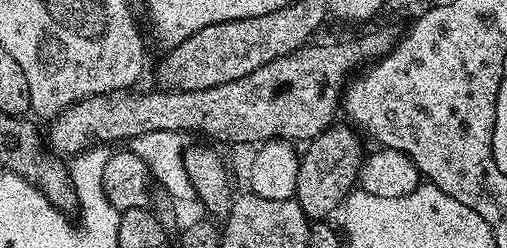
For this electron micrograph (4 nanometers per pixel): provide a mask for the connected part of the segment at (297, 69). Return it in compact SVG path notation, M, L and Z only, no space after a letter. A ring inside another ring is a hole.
M379 28L376 32L367 32L364 36L357 37L356 40L343 40L340 44L319 44L316 48L304 46L287 56L277 57L259 69L253 70L252 73L245 74L243 78L225 82L224 85L213 86L211 89L188 92L164 90L103 92L99 96L90 96L70 104L63 112L60 112L50 121L51 129L45 132L45 140L50 151L60 158L74 158L80 152L98 144L111 146L114 140L130 142L142 132L183 134L191 131L204 132L207 136L225 140L229 144L253 144L252 146L259 146L266 140L277 139L310 142L333 124L331 115L340 107L345 85L352 73L356 71L354 68L358 64L366 65L368 62L374 62L386 52L390 52L400 35L400 29Z

